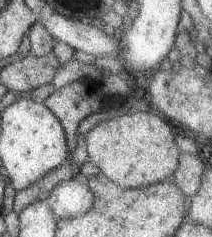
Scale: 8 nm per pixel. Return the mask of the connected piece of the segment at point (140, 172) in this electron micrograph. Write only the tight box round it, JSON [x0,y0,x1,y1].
[84,108,180,189]

